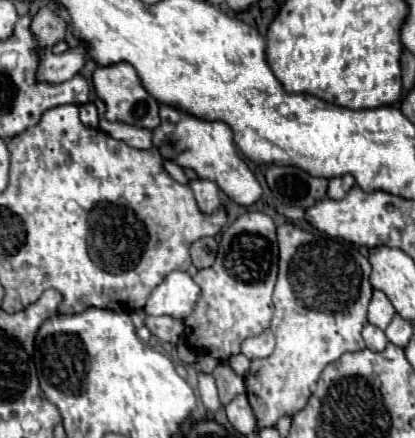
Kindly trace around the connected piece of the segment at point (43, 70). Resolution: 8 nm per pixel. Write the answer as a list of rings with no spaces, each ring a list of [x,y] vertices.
[[[83,45],[69,49],[61,55],[47,51],[41,57],[41,65],[37,67],[37,81],[45,81],[51,85],[69,81],[69,77],[75,77],[81,71],[85,59],[87,59],[87,51]]]

